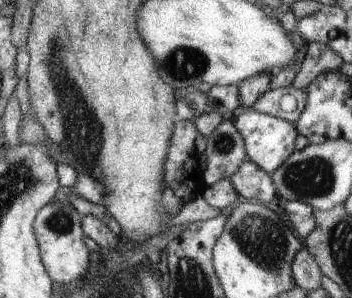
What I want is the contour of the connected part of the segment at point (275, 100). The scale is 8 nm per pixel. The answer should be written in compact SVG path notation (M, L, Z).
M271 88L255 104L257 112L288 120L295 125L307 102L307 88Z

